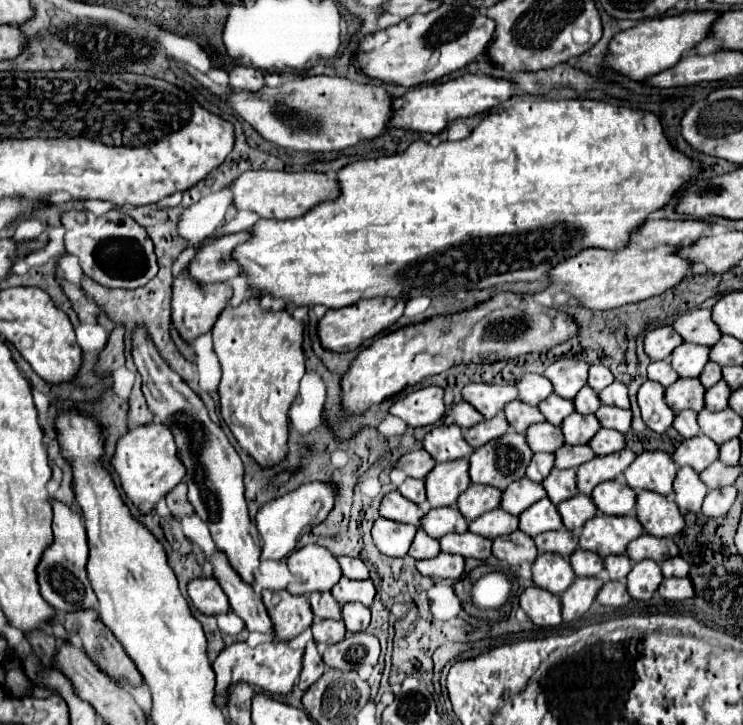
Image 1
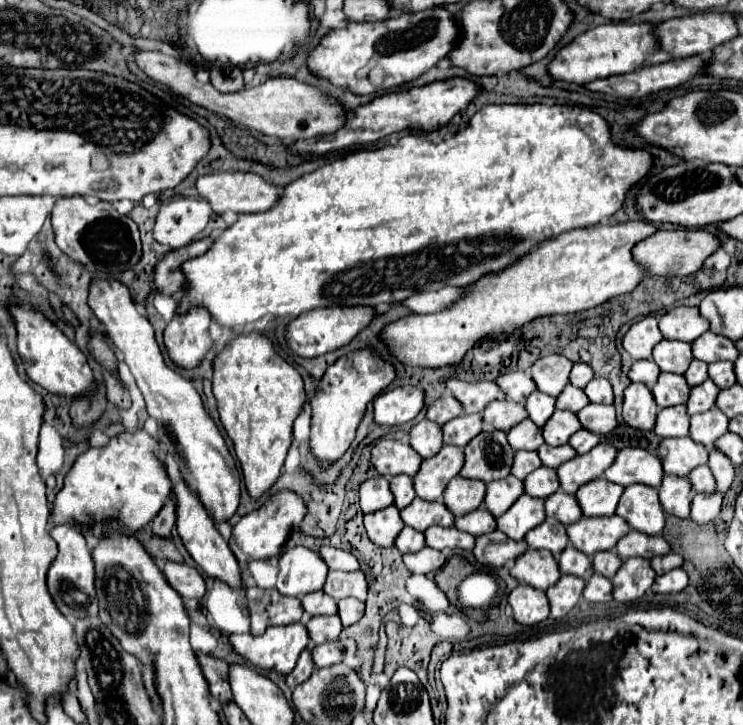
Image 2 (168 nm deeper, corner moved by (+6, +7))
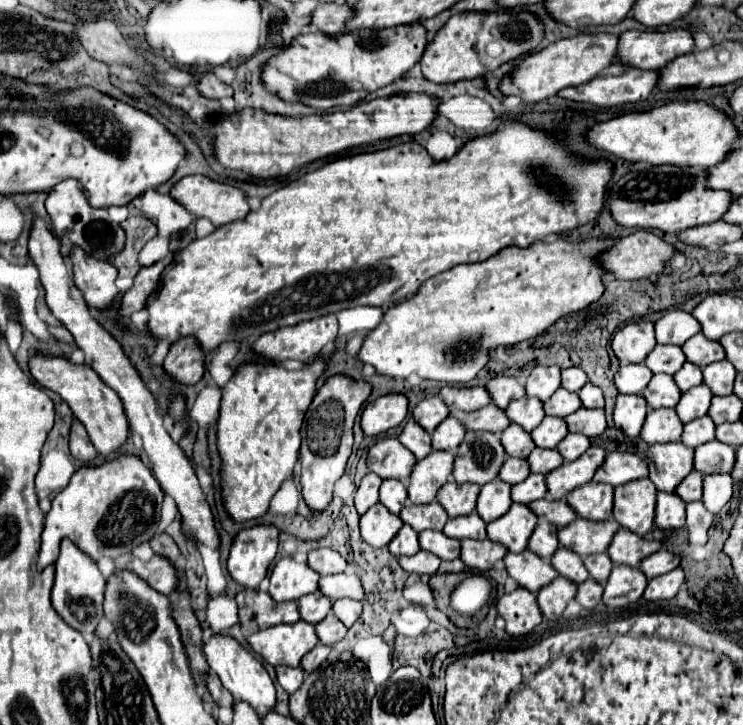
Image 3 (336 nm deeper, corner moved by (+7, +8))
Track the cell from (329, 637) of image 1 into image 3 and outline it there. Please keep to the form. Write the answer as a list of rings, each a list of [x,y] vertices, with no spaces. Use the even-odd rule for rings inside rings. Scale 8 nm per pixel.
[[[329,614],[325,620],[321,620],[321,624],[317,624],[315,630],[317,630],[319,642],[327,644],[327,646],[333,646],[335,642],[339,642],[347,632],[343,622],[335,614]]]

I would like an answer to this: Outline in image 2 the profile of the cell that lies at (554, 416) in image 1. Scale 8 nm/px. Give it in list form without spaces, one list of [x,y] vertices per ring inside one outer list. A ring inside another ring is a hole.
[[[534,391],[528,399],[526,399],[526,411],[528,411],[528,419],[532,419],[538,427],[542,427],[554,413],[554,397],[546,397],[544,393]]]

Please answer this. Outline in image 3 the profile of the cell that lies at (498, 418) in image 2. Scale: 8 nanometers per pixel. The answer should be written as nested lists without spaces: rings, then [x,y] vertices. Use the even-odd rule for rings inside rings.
[[[489,404],[485,408],[479,408],[475,412],[461,412],[451,410],[451,416],[461,420],[465,428],[469,430],[489,430],[489,432],[503,432],[511,420],[505,416],[505,410],[497,408],[495,404]]]

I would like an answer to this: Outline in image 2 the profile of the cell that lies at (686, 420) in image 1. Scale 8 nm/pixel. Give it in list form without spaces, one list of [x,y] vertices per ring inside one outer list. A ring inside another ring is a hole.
[[[676,405],[676,407],[666,407],[658,413],[654,433],[660,439],[666,437],[686,437],[688,435],[688,413],[686,405]]]

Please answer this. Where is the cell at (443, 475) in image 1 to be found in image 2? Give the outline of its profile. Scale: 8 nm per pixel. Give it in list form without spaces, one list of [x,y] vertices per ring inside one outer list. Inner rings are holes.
[[[444,445],[434,457],[422,461],[422,467],[414,477],[416,497],[424,501],[438,501],[448,481],[460,473],[462,465],[464,465],[464,449]]]

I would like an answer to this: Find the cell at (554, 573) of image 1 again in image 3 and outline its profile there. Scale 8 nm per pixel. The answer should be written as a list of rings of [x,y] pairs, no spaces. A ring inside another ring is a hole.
[[[525,550],[521,554],[507,554],[503,558],[509,576],[529,592],[537,594],[545,584],[557,578],[557,570],[541,556]]]

